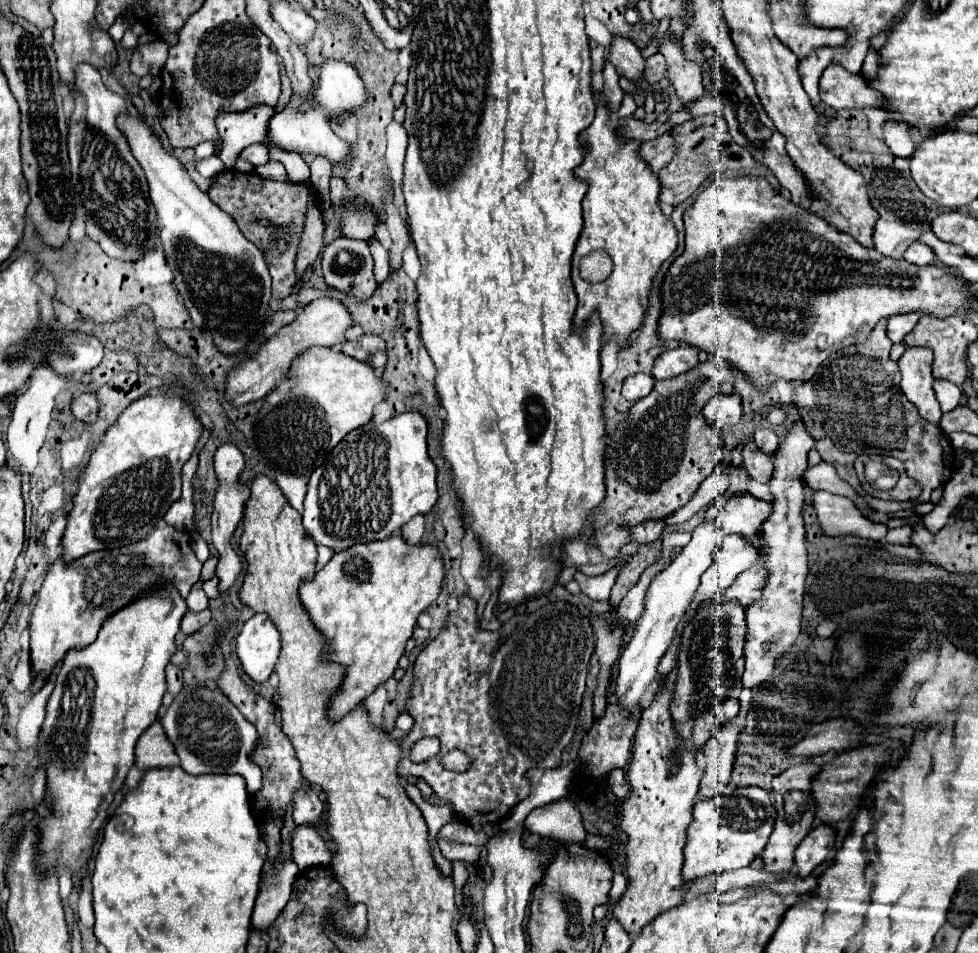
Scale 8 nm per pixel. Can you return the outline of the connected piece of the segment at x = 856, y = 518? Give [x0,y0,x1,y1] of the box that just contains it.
[812,490,888,540]

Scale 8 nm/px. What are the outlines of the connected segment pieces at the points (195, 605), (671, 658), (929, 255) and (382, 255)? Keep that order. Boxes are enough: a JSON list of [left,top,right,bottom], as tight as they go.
[[186,580,208,612],[658,632,680,680],[904,242,934,264],[368,236,390,284]]

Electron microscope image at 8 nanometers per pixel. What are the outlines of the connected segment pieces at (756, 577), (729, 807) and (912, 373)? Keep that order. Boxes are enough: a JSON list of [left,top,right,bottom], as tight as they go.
[[720,560,766,606],[682,786,776,882],[898,348,942,426]]

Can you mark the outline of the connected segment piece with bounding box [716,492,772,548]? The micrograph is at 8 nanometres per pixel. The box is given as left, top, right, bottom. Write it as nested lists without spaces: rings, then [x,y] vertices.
[[[736,492],[728,498],[726,506],[718,510],[716,522],[720,522],[720,528],[724,534],[738,532],[746,536],[756,548],[760,548],[758,528],[770,512],[772,512],[770,502],[754,498],[748,492]]]

